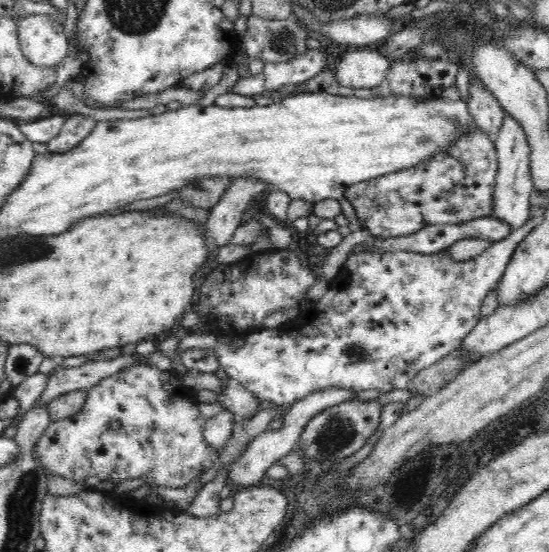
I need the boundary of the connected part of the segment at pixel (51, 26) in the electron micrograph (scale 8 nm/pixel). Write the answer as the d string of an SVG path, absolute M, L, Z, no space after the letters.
M22 16L18 19L18 39L23 55L35 66L56 67L68 54L64 24L55 22L53 16Z

